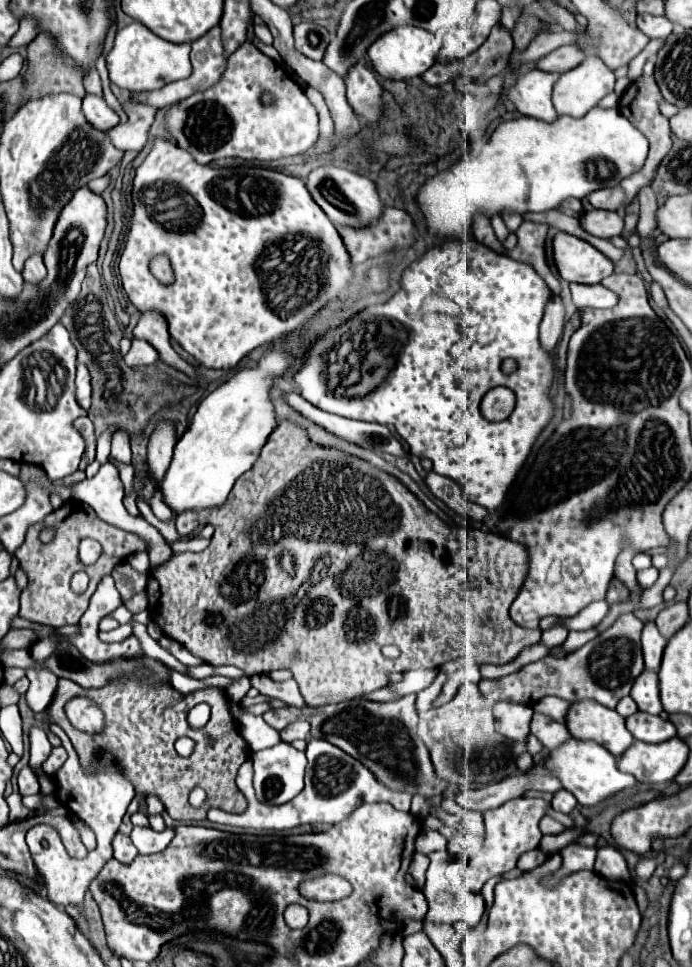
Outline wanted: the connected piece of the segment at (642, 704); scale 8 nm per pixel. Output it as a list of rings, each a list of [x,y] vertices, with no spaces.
[[[645,669],[633,683],[631,697],[637,703],[637,707],[645,713],[659,715],[663,711],[661,699],[659,699],[659,679],[657,673]]]

